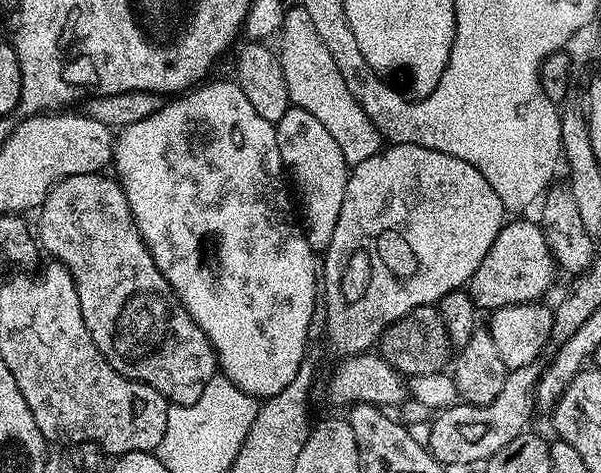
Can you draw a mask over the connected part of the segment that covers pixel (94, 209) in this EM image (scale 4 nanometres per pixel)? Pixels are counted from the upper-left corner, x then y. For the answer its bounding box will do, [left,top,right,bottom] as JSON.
[36,172,220,406]

